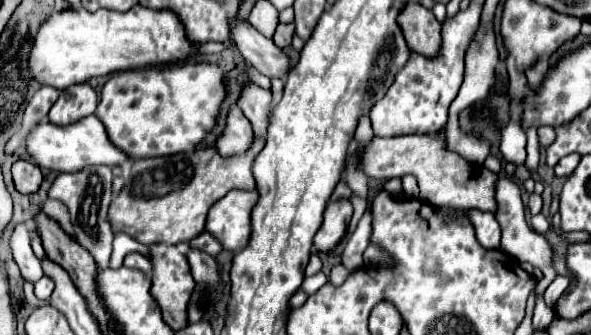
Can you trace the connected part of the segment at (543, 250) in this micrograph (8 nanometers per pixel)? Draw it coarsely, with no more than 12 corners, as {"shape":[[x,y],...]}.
{"shape":[[496,181],[502,251],[544,273],[536,293],[558,275],[554,245],[530,229],[520,187]]}

